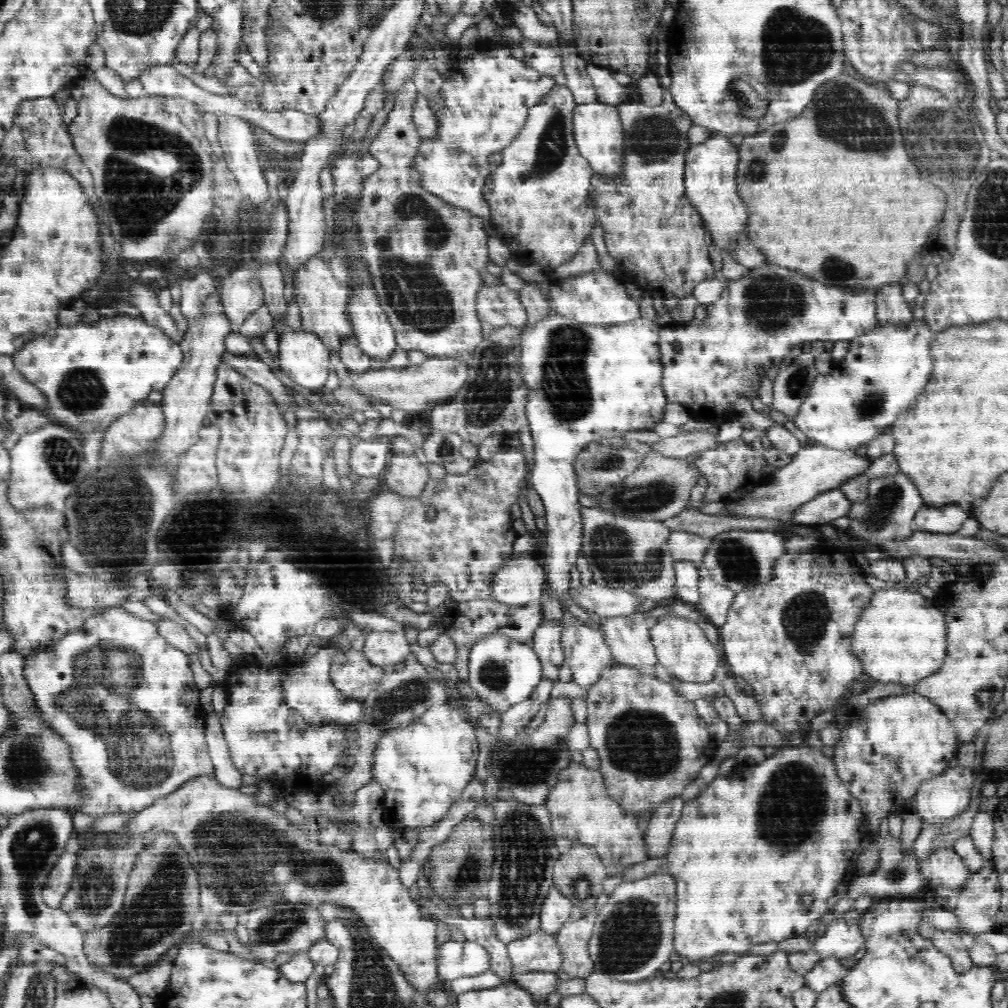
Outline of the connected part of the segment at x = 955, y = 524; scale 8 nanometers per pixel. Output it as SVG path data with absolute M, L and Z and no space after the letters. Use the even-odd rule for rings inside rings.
M958 506L920 508L916 512L913 527L924 533L954 534L961 529L966 518L968 518L968 512L964 512Z

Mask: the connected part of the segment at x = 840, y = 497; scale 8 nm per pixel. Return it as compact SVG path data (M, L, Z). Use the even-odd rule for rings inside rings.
M841 488L822 492L795 512L796 524L831 524L832 521L848 515L850 502Z

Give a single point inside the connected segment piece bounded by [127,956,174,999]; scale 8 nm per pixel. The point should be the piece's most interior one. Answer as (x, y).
(152, 981)

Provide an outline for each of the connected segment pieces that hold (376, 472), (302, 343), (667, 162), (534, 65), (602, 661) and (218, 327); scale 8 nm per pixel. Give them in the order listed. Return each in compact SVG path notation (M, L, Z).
M380 438L360 439L351 447L351 472L361 477L378 478L386 472L392 452L392 443L381 442Z
M286 328L279 336L279 368L296 384L315 391L323 388L331 368L330 350L304 328Z
M666 87L663 102L659 106L645 106L638 102L623 102L617 106L626 131L625 170L614 179L605 179L593 172L593 194L596 195L596 216L604 229L604 242L608 254L614 258L618 269L623 267L638 272L640 282L636 285L646 294L653 292L672 292L674 296L684 298L692 295L694 288L702 280L715 277L715 267L711 261L708 246L708 234L703 224L703 217L698 208L686 195L685 188L685 152L691 144L688 142L688 132L692 126L690 117L676 105L671 92Z
M524 38L520 45L524 49L525 64L540 75L556 77L563 73L564 62L558 49Z
M569 611L564 613L562 621L564 624L561 625L560 644L565 653L565 664L572 671L572 680L579 684L583 690L587 690L596 684L597 680L600 680L606 668L615 664L613 655L601 630L584 625L578 617Z
M208 296L204 304L202 318L188 326L188 330L180 340L180 348L184 353L180 368L173 373L172 380L163 388L163 412L168 412L168 436L164 436L164 460L172 460L180 448L188 448L192 440L201 437L202 420L206 418L209 407L216 370L221 356L226 352L224 339L234 332L232 322L226 318L223 303L218 296Z

